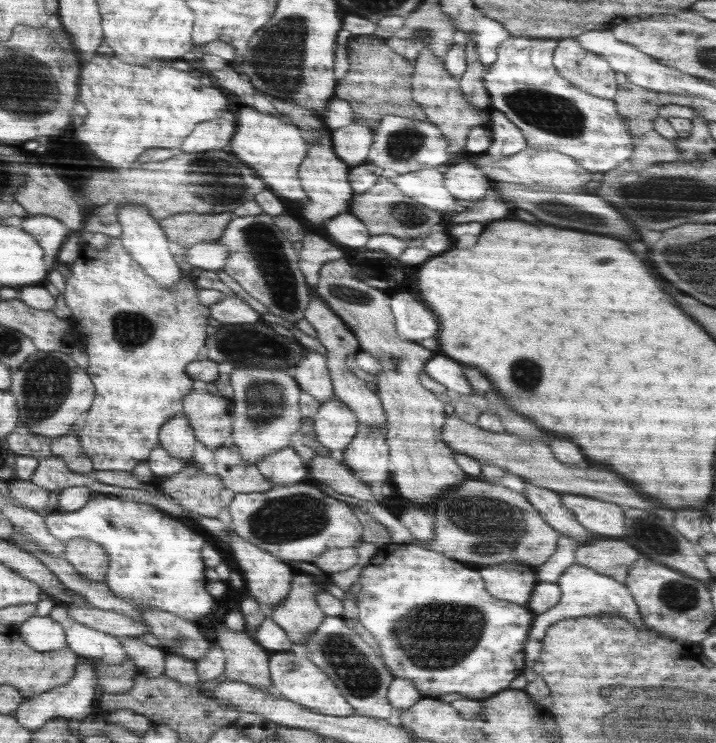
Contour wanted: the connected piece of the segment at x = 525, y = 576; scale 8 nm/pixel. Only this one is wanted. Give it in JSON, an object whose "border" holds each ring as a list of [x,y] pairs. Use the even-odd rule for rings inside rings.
{"border":[[[514,561],[486,566],[479,573],[485,589],[492,596],[519,605],[529,601],[533,588],[538,583],[535,571]]]}

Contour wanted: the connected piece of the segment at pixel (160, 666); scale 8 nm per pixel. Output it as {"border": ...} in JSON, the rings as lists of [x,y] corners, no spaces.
{"border":[[[122,637],[120,642],[128,658],[134,662],[139,675],[146,675],[148,678],[164,676],[165,652],[154,646],[148,646],[134,637]]]}

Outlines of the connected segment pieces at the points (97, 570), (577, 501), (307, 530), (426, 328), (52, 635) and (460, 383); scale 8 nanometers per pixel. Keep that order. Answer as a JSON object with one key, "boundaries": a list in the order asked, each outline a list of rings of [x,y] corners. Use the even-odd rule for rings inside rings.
{"boundaries":[[[[85,538],[70,539],[66,542],[65,559],[81,577],[102,582],[109,569],[109,558],[104,547]]],[[[559,493],[564,506],[574,513],[577,521],[598,536],[624,536],[622,508],[596,497]]],[[[309,480],[288,486],[273,486],[266,492],[236,493],[228,510],[231,515],[228,521],[232,531],[283,562],[299,560],[312,563],[322,552],[358,546],[359,541],[363,540],[363,526],[352,506],[326,495],[324,489]]],[[[400,292],[389,300],[389,307],[395,318],[396,332],[404,340],[418,342],[424,338],[432,338],[438,332],[438,320],[421,298]]],[[[31,616],[18,630],[22,642],[33,650],[54,651],[67,648],[62,625],[49,616]]],[[[438,352],[424,365],[423,372],[437,383],[444,385],[447,393],[472,394],[473,388],[462,374],[462,366],[458,361]]]]}

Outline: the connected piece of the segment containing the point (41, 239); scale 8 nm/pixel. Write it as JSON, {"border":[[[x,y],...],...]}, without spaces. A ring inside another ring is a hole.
{"border":[[[44,214],[26,216],[21,230],[32,235],[33,239],[43,248],[44,254],[50,258],[55,256],[55,260],[57,260],[62,244],[72,233],[60,220],[52,216],[44,216]]]}

